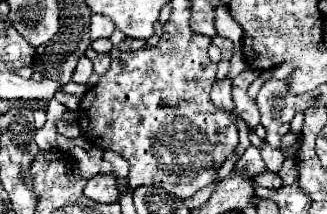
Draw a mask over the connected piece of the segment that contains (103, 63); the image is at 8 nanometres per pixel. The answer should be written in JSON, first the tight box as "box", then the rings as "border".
{"box":[86,48,110,76],"border":[[[88,48],[86,50],[86,56],[94,62],[94,72],[98,76],[102,76],[102,74],[108,72],[108,68],[110,68],[110,56],[108,54],[96,54],[92,48]]]}

